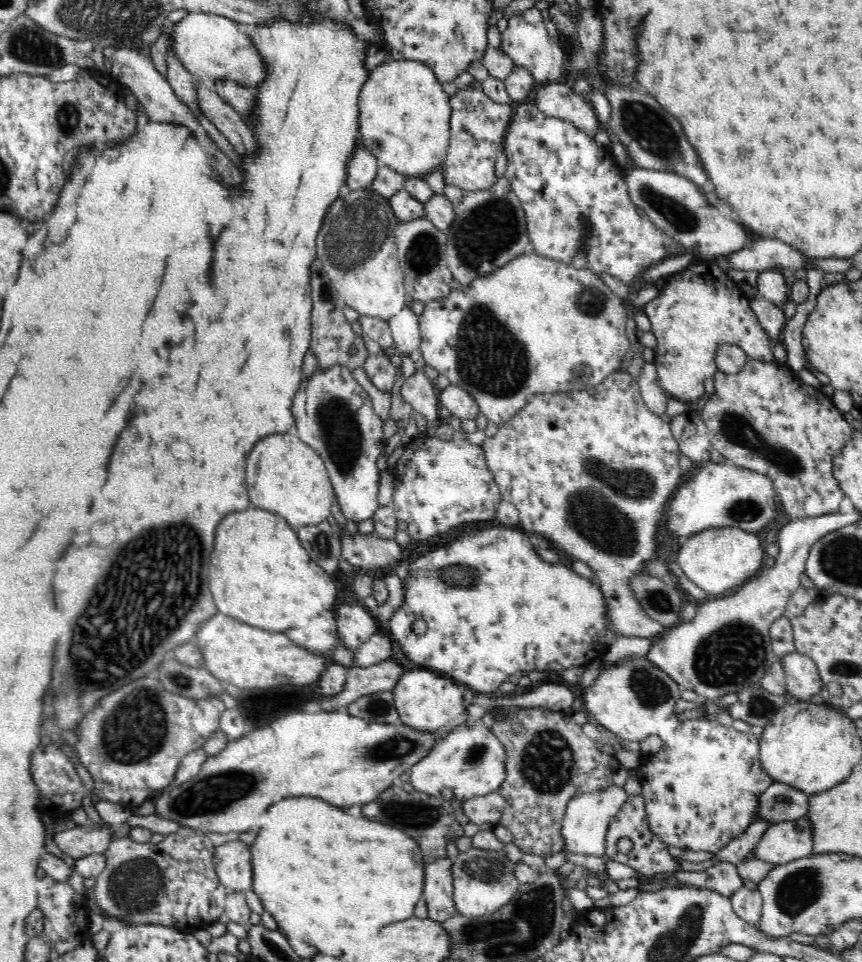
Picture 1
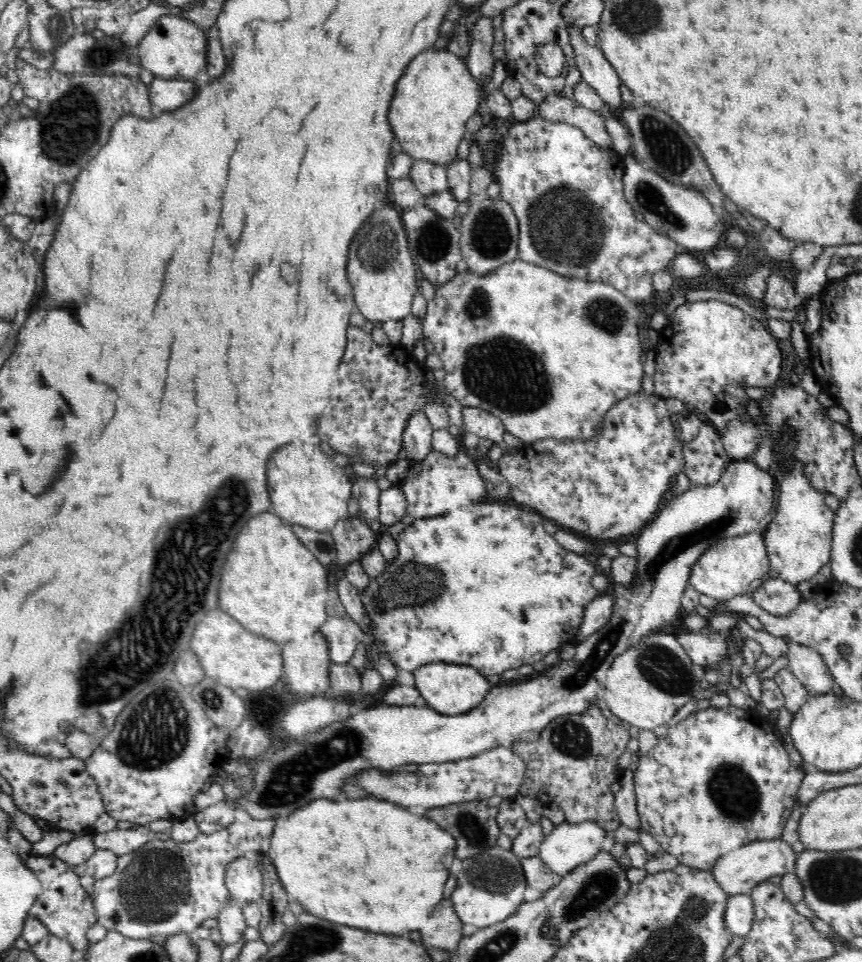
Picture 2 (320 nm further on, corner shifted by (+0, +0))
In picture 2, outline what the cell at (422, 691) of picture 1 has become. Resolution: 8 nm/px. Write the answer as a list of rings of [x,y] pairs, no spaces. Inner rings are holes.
[[[434,663],[422,666],[414,673],[415,688],[427,706],[439,714],[456,716],[477,708],[489,694],[490,682],[476,668],[458,664]]]

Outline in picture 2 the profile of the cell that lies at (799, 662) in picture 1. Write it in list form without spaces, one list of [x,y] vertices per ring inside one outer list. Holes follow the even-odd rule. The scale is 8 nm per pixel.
[[[792,640],[785,655],[788,658],[788,669],[791,674],[794,674],[807,688],[810,696],[833,693],[834,678],[816,649]]]

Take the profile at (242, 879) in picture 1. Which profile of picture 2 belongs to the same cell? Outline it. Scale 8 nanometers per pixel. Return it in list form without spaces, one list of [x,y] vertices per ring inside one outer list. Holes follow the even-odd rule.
[[[240,856],[226,867],[225,885],[230,896],[242,905],[259,903],[263,895],[263,872],[258,864]]]

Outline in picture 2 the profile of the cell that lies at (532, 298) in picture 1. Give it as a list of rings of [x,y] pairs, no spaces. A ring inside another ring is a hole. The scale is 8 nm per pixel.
[[[516,259],[502,264],[492,272],[485,275],[476,274],[472,270],[457,273],[448,282],[436,288],[434,297],[427,302],[426,317],[423,320],[424,338],[430,339],[434,352],[443,360],[446,390],[460,402],[463,407],[481,408],[497,416],[505,429],[526,444],[553,438],[554,440],[590,440],[598,435],[600,424],[618,401],[626,396],[642,392],[642,346],[638,337],[639,308],[626,295],[622,294],[611,284],[588,279],[574,279],[560,276],[557,272],[548,270],[543,266]]]

